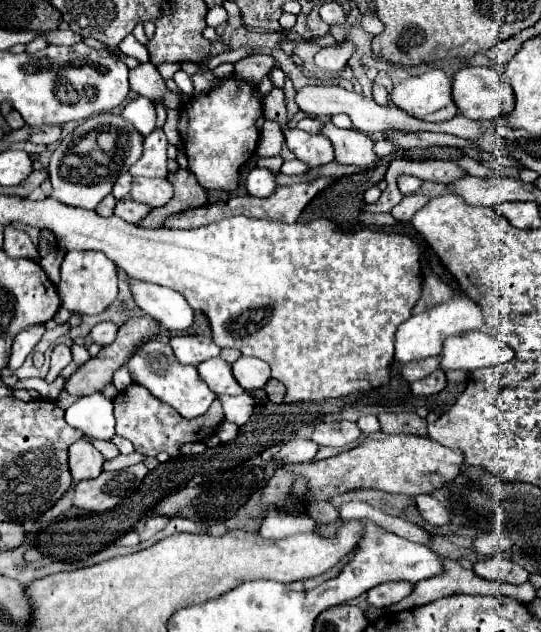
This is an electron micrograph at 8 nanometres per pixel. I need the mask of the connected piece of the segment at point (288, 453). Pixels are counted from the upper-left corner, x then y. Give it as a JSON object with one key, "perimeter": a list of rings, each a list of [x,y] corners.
{"perimeter":[[[291,440],[285,444],[277,454],[273,454],[271,464],[281,466],[283,464],[303,464],[313,460],[317,454],[317,446],[311,440]]]}

